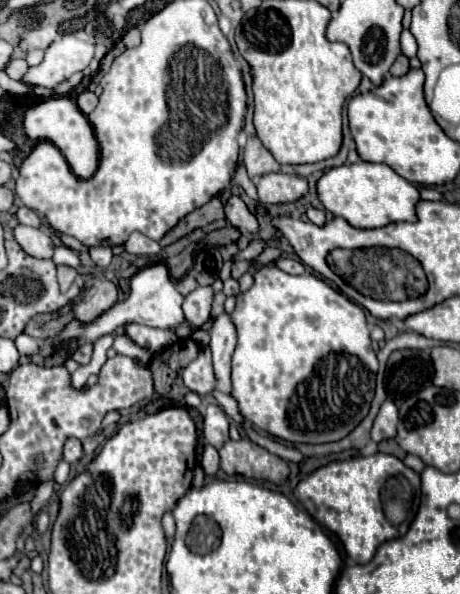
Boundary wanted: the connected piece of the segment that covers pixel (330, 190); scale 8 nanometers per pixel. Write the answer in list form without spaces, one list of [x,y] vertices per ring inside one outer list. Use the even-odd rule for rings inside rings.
[[[355,162],[327,170],[317,180],[317,198],[327,212],[345,218],[353,228],[381,228],[399,220],[413,222],[419,190],[387,164]]]

